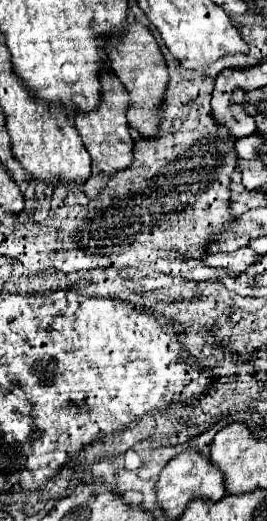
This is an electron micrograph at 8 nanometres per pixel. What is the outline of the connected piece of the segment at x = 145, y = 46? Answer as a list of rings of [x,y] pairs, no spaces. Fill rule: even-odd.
[[[140,22],[128,24],[128,30],[124,30],[124,36],[130,36],[130,38],[116,38],[116,46],[108,46],[108,60],[110,60],[114,74],[120,78],[120,82],[130,94],[128,124],[140,134],[154,138],[158,132],[158,124],[160,124],[158,110],[162,106],[162,96],[168,84],[168,66],[160,54],[160,48],[154,36],[148,32],[144,24]]]

